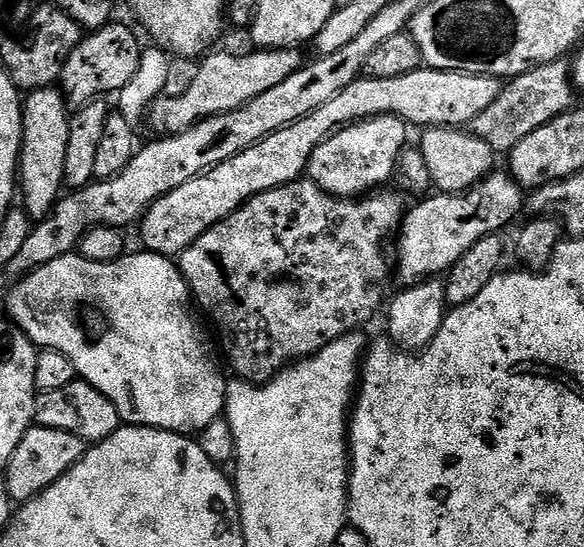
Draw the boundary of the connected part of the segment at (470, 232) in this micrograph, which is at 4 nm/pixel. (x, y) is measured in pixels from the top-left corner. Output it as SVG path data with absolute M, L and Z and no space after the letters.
M494 170L480 184L476 184L464 194L433 194L414 204L417 205L406 211L395 236L395 240L397 239L395 276L397 272L398 278L402 280L400 283L405 286L419 284L423 280L432 280L448 273L449 268L455 266L455 262L459 262L459 258L463 258L463 254L467 254L467 250L471 250L475 242L479 242L479 238L500 233L502 231L500 228L507 227L520 212L523 212L527 196L508 171Z

